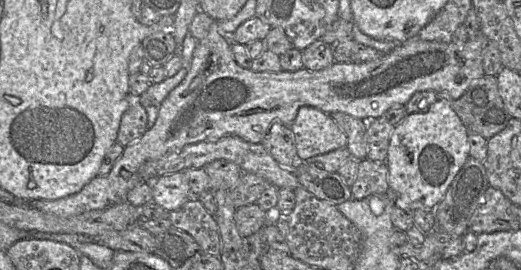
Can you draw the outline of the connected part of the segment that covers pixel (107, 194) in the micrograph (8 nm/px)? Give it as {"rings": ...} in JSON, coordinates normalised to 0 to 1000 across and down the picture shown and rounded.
{"rings":[[[405,107],[392,144],[378,156],[359,278],[303,396],[298,459],[282,478],[269,515],[238,544],[234,574],[205,648],[182,656],[140,722],[111,741],[58,744],[54,759],[119,807],[202,774],[240,744],[246,711],[273,674],[267,630],[280,596],[309,585],[363,533],[386,522],[413,526],[441,500],[457,504],[480,530],[501,530],[520,459],[539,456],[557,467],[568,437],[572,404],[583,389],[605,396],[628,422],[658,415],[693,444],[714,444],[733,430],[756,393],[777,389],[798,341],[856,341],[869,367],[879,367],[908,296],[931,278],[927,193],[939,159],[923,115],[912,141],[889,159],[846,159],[797,137],[762,163],[727,219],[706,230],[639,230],[610,263],[580,252],[572,263],[489,267],[480,252],[463,248],[451,226],[440,133],[420,107]]]}

